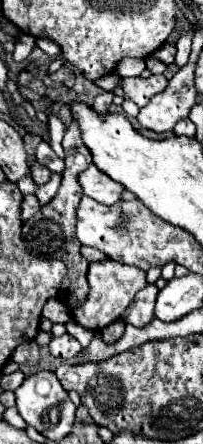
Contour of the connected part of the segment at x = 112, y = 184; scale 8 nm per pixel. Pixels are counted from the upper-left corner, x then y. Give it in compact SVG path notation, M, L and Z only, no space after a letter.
M89 165L89 169L79 175L79 183L83 187L83 195L93 197L95 201L105 205L113 205L121 201L121 195L125 191L123 185L117 185L117 181L105 177L105 173L97 169L97 165Z

